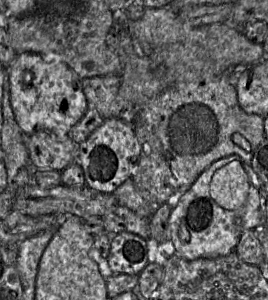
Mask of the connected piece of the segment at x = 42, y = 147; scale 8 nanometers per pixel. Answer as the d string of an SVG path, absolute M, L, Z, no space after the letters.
M36 131L25 136L25 145L33 169L62 171L76 163L77 145L69 135L57 136L50 131Z

